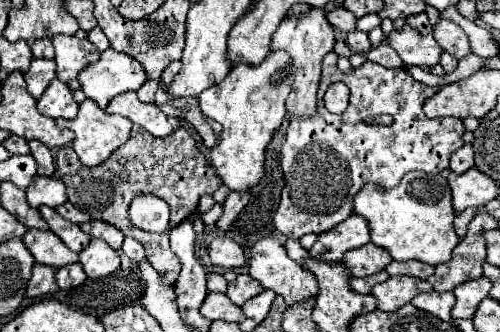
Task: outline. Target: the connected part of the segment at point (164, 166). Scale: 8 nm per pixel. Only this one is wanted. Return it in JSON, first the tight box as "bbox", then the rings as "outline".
{"bbox":[55,125,221,283],"outline":[[[133,125],[129,141],[125,145],[121,145],[107,161],[103,161],[95,167],[81,165],[73,147],[61,147],[55,155],[55,163],[59,169],[61,181],[67,185],[69,203],[73,203],[77,209],[85,211],[91,219],[111,223],[117,229],[121,229],[125,237],[137,239],[145,247],[147,259],[153,265],[153,269],[167,273],[165,283],[173,283],[177,279],[181,265],[179,265],[179,259],[175,257],[175,253],[169,249],[169,237],[165,233],[161,233],[161,235],[145,233],[145,231],[133,227],[129,221],[127,209],[135,195],[153,193],[153,195],[163,197],[169,203],[171,223],[177,225],[197,211],[199,197],[203,193],[215,193],[219,189],[221,179],[217,179],[209,159],[197,147],[197,141],[191,135],[191,131],[179,127],[175,133],[163,137],[163,139],[157,139],[151,133],[147,133],[145,129]]]}

